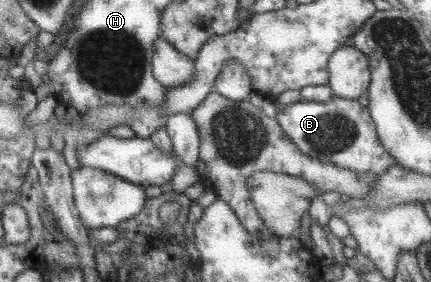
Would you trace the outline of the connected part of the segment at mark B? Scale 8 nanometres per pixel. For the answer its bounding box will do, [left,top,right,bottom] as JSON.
[270,97,395,175]

